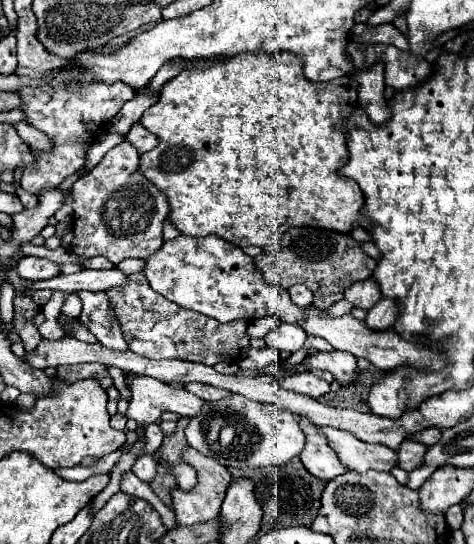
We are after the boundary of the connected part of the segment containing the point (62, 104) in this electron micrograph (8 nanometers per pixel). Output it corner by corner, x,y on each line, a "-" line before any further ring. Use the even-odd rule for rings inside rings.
71,70
67,74
59,74
55,78
55,86
41,86
41,88
21,88
21,110
27,118
27,124
47,134
51,140
51,152
39,152
33,150
33,164
29,164
23,170
21,186
31,192
39,194
43,188
55,188
59,186
67,176
75,174
79,168
83,168
87,160
87,150
95,142
95,132
91,132
87,126
97,124
99,128
107,130
109,120
113,120
123,104
135,96
135,90
125,82
101,82
91,72
85,70

